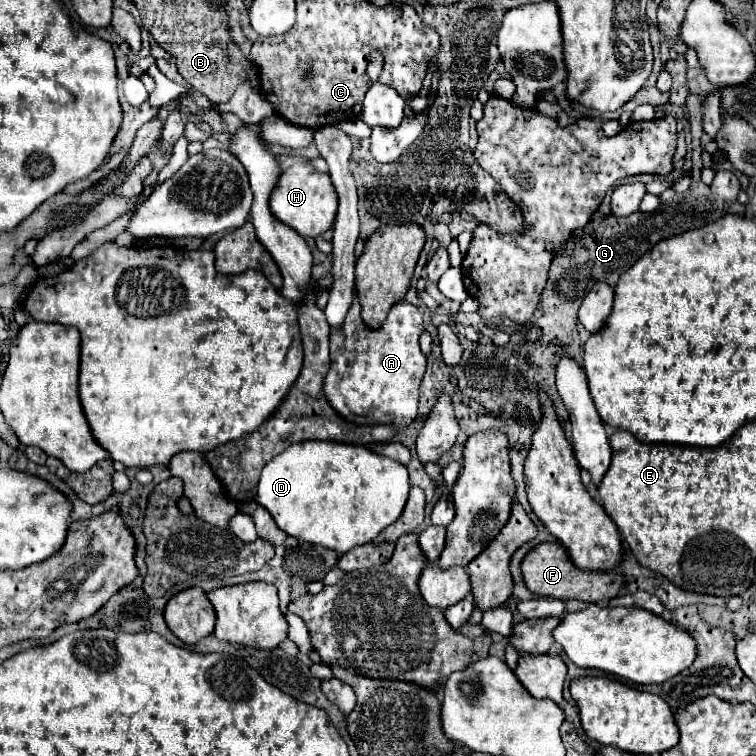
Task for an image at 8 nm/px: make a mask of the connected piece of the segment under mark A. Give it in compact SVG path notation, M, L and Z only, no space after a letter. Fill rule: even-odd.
M355 299L345 323L331 329L331 369L323 385L325 397L347 421L359 425L395 423L397 427L405 427L417 415L419 383L427 367L427 357L419 349L419 335L423 331L421 313L415 305L399 301L391 307L385 323L373 331L363 325L359 311L361 307Z

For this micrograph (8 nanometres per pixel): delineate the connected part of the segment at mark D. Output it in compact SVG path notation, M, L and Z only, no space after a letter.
M301 441L287 447L263 467L257 489L257 503L261 503L271 513L277 527L287 535L313 545L321 545L325 549L333 549L343 555L357 545L371 543L381 529L399 519L409 495L409 487L409 473L405 465L377 455L361 445L345 445L335 441Z

